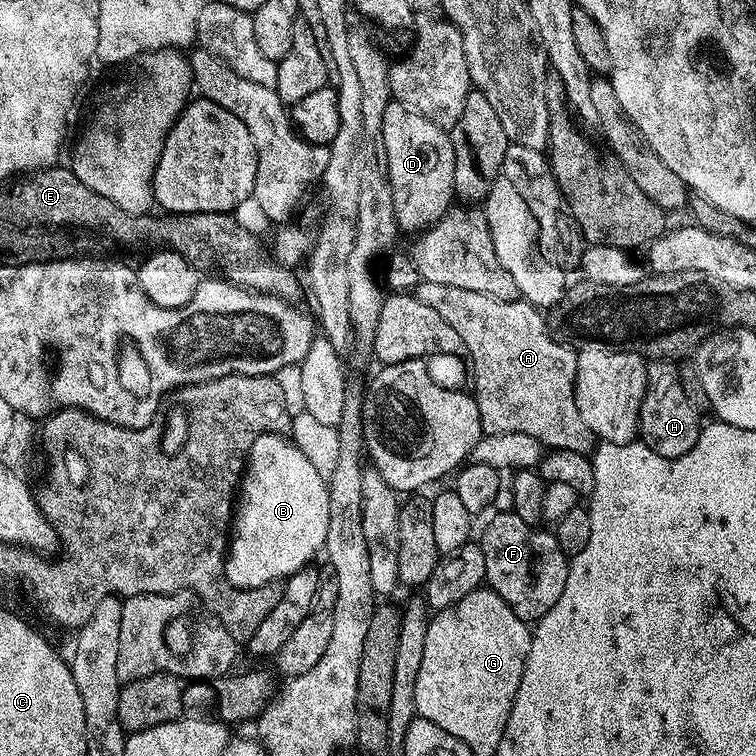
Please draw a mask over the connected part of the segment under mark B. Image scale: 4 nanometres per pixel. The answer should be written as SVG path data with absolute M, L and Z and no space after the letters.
M280 434L260 436L248 454L247 468L238 488L238 503L234 508L234 519L230 524L230 539L226 544L224 579L236 588L257 588L271 584L305 567L308 548L304 545L307 532L321 531L328 518L328 489L325 481L306 462L306 454L298 450L291 439Z

